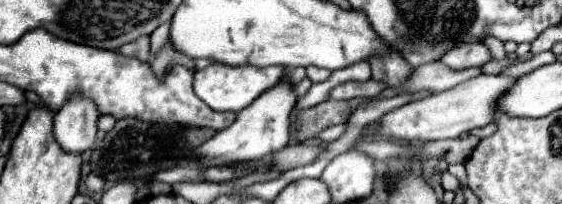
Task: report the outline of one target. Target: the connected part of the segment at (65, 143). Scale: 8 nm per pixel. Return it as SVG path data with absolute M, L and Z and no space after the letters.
M72 94L54 116L54 136L66 152L92 148L98 132L98 108L90 98Z

